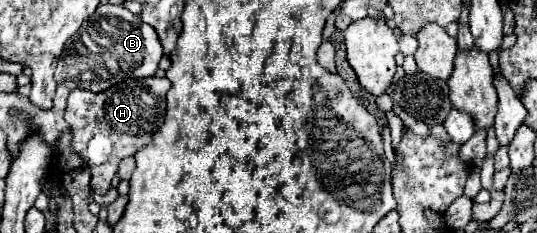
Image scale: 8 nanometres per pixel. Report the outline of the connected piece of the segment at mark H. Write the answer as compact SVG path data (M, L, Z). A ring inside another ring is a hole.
M150 76L120 82L98 94L78 88L70 92L64 120L72 130L72 150L80 154L92 172L90 188L96 194L104 196L110 190L110 182L118 170L120 160L144 148L152 132L162 126L168 88L168 78Z

